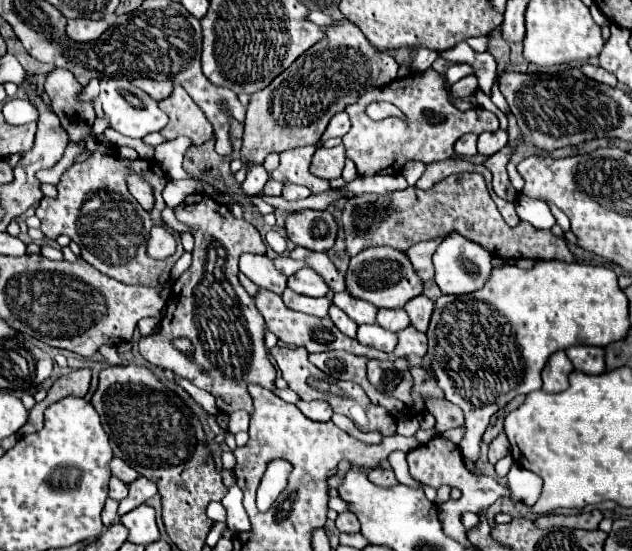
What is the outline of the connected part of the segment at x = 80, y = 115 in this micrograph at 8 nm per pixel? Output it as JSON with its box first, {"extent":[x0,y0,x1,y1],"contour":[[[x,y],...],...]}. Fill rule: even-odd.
{"extent":[44,69,95,143],"contour":[[[53,69],[47,75],[44,90],[51,100],[55,115],[61,119],[63,129],[69,135],[71,143],[91,141],[91,127],[95,121],[93,101],[79,101],[83,85],[67,69]]]}

